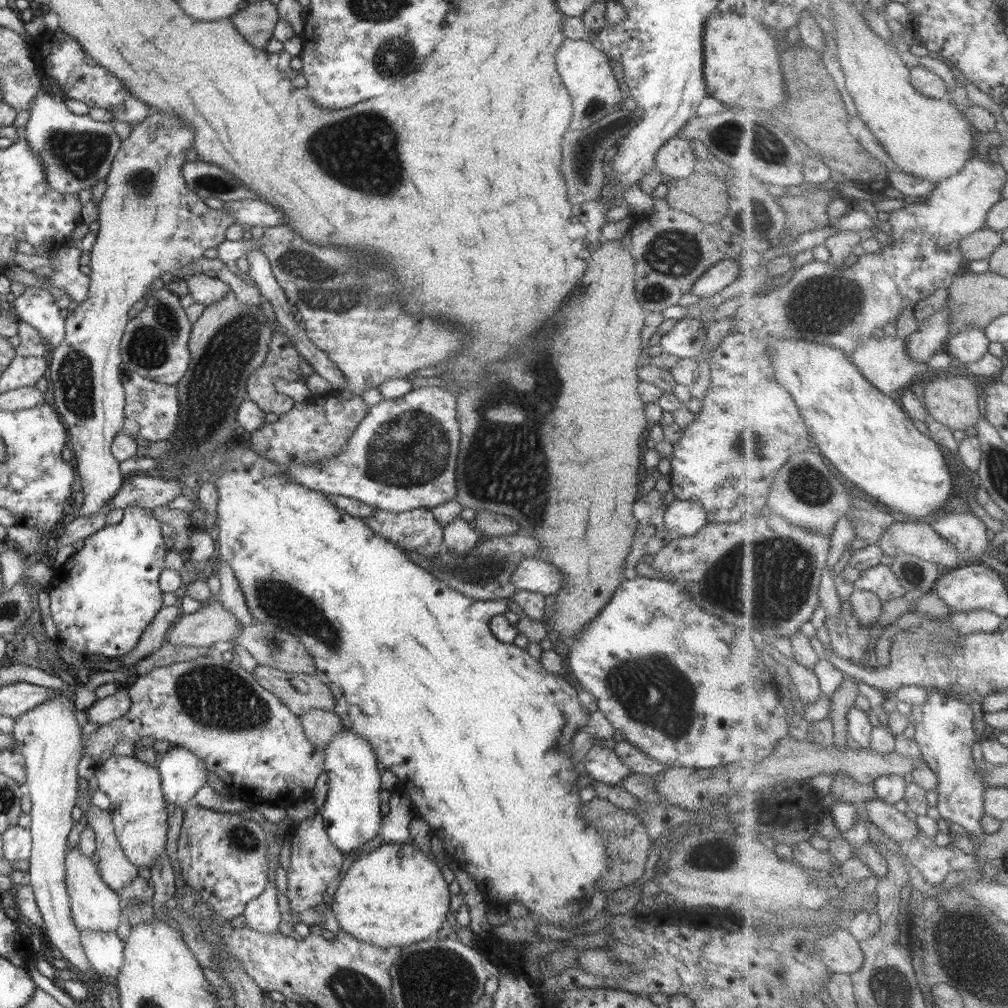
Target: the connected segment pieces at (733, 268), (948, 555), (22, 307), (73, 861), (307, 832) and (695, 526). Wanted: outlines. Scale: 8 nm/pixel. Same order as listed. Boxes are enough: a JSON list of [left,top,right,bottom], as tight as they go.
[[690,259,743,299],[880,519,961,569],[11,286,65,349],[64,845,122,933],[286,813,343,913],[663,499,708,537]]

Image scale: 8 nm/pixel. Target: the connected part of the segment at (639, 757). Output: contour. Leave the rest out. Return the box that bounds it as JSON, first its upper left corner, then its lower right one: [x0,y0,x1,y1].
[614,741,670,776]

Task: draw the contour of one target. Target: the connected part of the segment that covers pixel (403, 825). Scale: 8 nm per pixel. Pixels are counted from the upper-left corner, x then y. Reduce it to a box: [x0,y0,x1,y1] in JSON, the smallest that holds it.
[379,790,414,842]

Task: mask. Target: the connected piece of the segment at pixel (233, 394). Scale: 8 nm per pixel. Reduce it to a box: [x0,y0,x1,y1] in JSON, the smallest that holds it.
[158,290,272,478]

